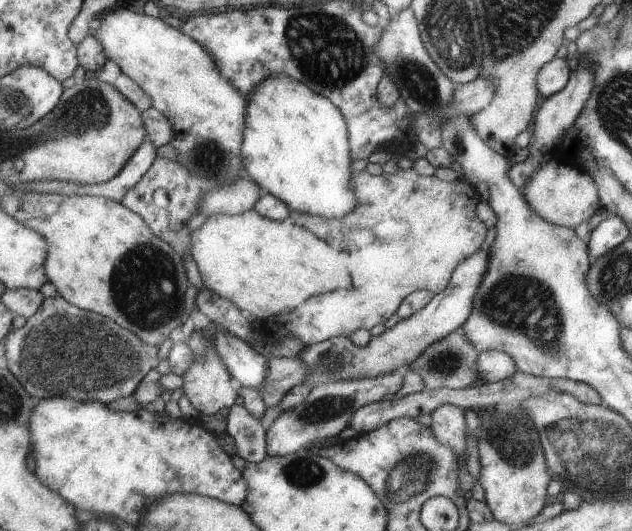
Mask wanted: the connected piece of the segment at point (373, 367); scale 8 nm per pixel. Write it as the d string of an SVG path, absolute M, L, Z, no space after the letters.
M489 250L476 251L463 258L452 271L444 290L434 293L430 302L418 312L399 320L392 328L370 337L366 346L356 346L348 337L337 336L313 345L303 346L295 359L305 364L307 377L299 384L312 388L320 383L334 381L355 381L373 379L383 374L407 369L433 342L444 338L449 332L460 327L469 315L478 283L485 275Z

